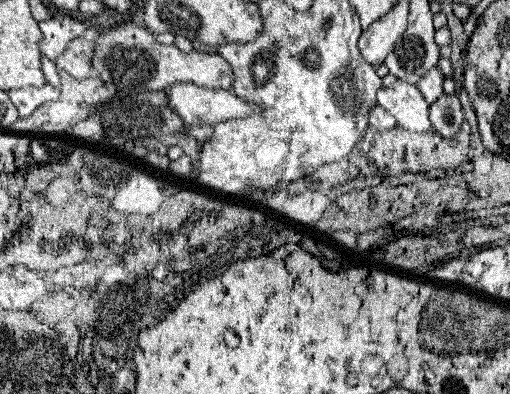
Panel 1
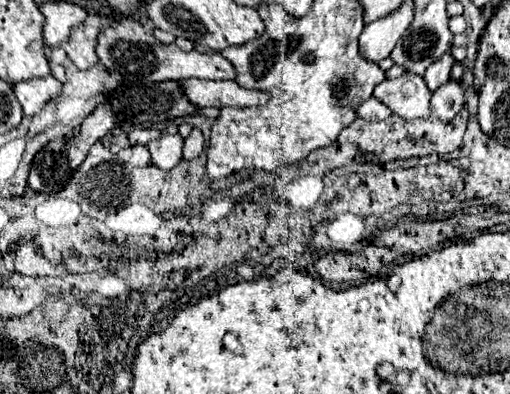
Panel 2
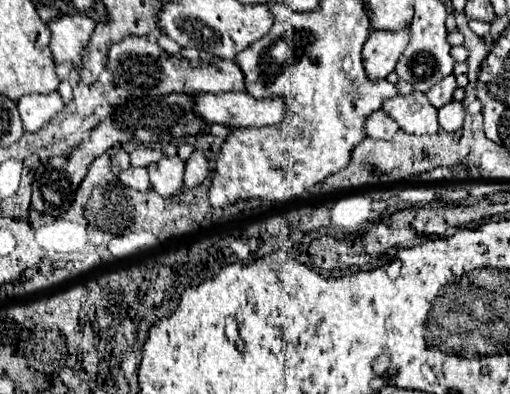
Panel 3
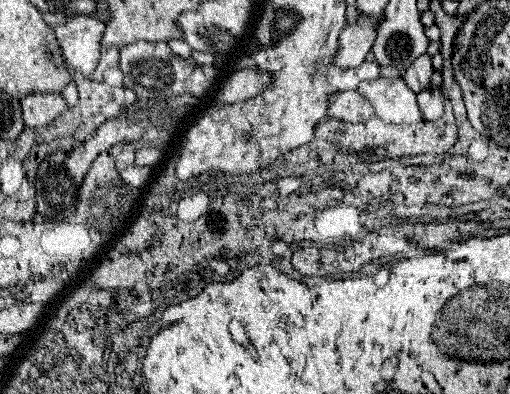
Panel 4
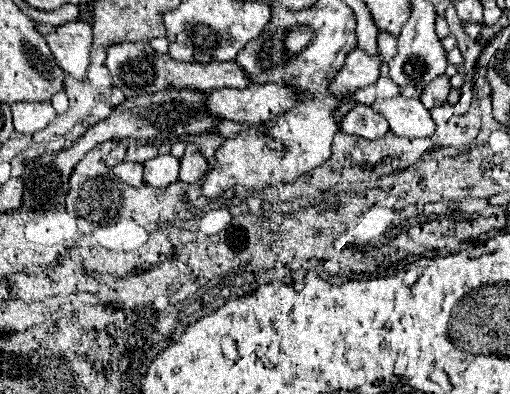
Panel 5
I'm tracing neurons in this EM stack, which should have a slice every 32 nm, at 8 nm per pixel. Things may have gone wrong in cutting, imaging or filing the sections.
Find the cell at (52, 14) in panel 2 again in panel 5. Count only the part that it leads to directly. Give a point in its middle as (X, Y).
(71, 45)

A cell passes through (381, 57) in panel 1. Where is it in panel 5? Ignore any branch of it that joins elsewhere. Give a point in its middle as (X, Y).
(360, 71)

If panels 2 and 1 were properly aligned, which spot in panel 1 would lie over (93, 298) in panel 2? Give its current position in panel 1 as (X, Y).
(97, 292)

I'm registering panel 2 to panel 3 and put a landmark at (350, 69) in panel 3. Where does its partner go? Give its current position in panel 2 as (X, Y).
(343, 65)

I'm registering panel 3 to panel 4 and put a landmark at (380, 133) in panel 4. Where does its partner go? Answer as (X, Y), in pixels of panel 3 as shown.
(405, 150)

